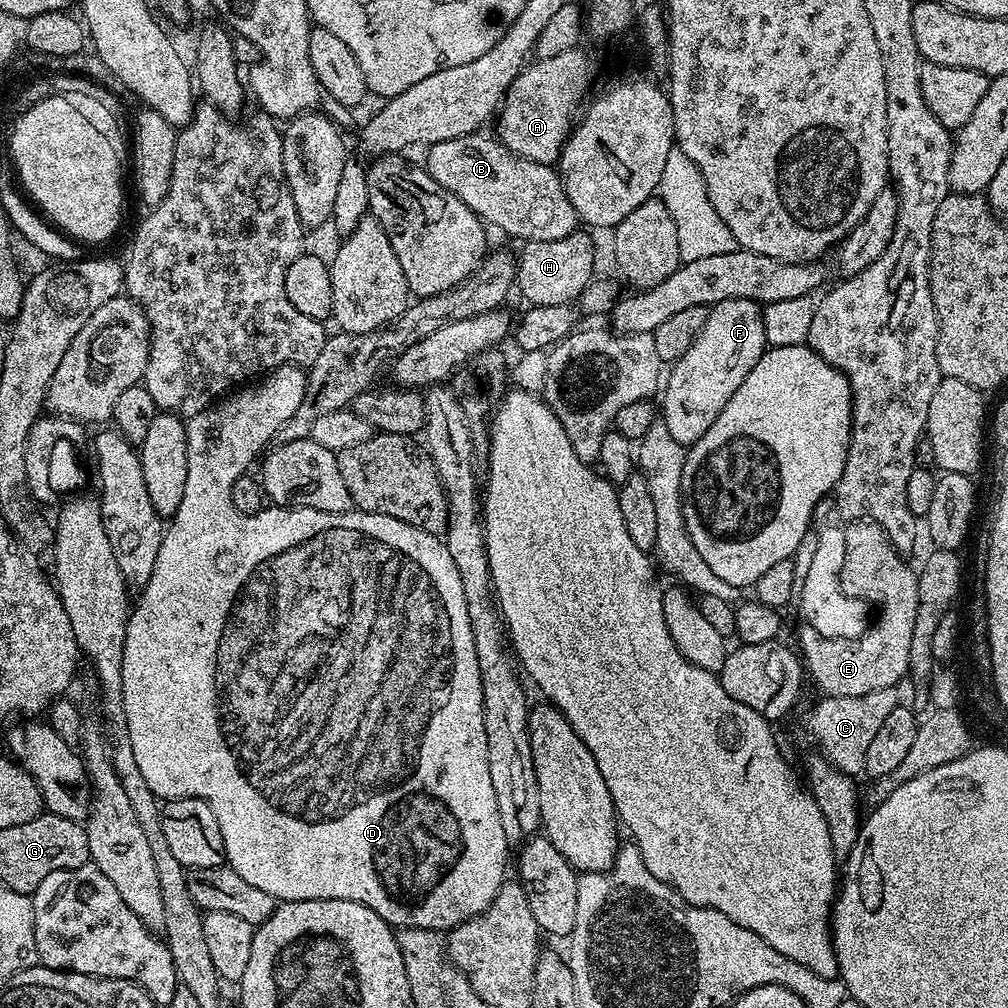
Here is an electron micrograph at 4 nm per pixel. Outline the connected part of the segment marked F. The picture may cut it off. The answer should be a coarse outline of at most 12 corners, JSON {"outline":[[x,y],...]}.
{"outline":[[755,300],[711,305],[662,422],[698,442],[768,347]]}

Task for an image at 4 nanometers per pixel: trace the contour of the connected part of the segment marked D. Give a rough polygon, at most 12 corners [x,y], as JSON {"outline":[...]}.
{"outline":[[301,405],[187,417],[129,611],[146,786],[278,902],[506,883],[441,537],[231,487]]}

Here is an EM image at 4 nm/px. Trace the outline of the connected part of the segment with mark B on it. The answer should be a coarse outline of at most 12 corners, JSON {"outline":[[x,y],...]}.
{"outline":[[471,132],[428,176],[485,225],[554,242],[578,217],[559,171]]}

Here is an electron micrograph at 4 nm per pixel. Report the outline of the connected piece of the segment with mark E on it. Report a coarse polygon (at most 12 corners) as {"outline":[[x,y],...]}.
{"outline":[[871,522],[846,534],[844,592],[878,609],[859,640],[801,627],[824,696],[896,688],[918,614],[914,568]]}

